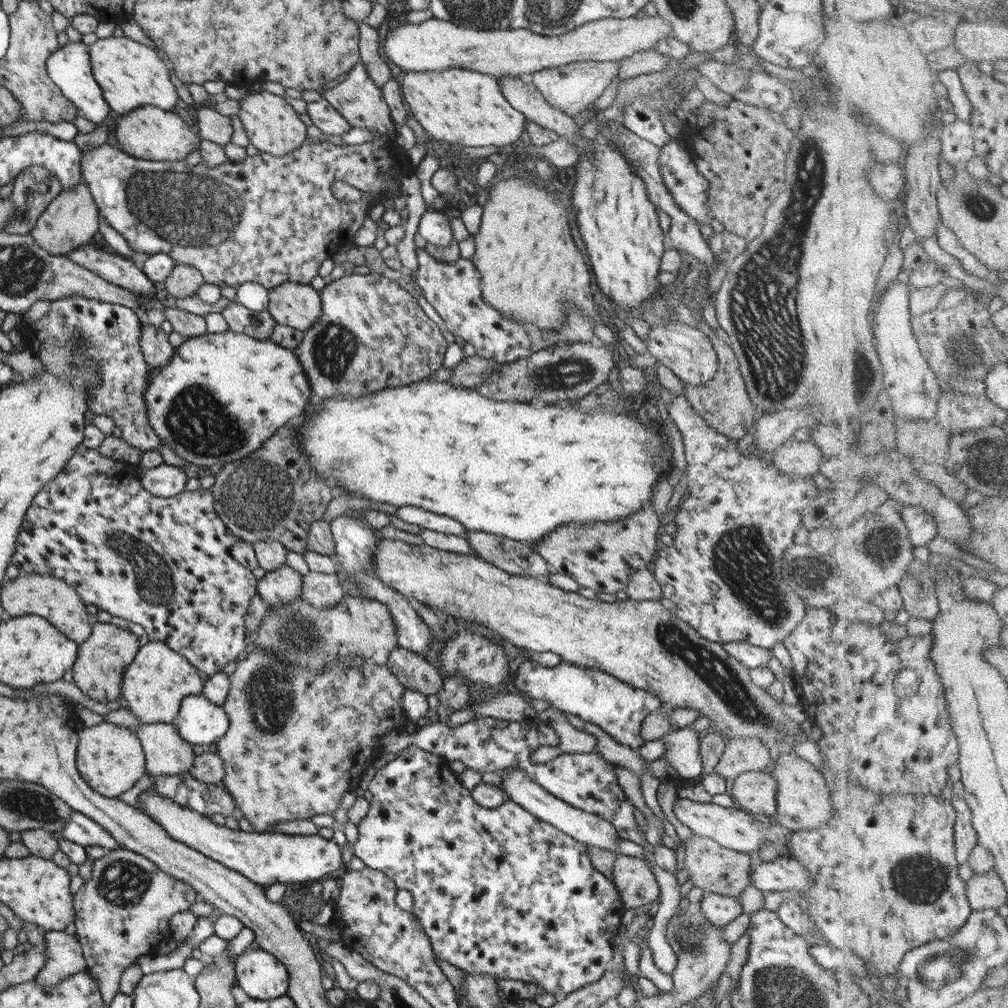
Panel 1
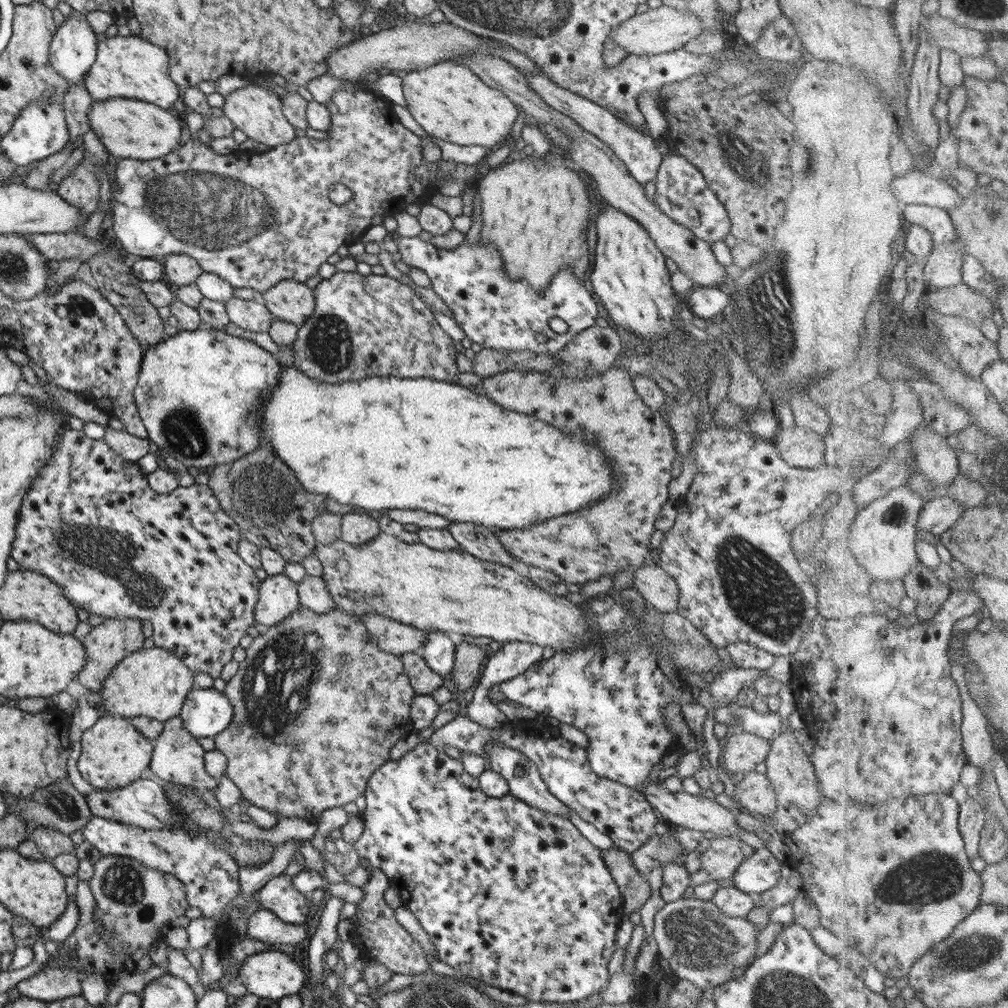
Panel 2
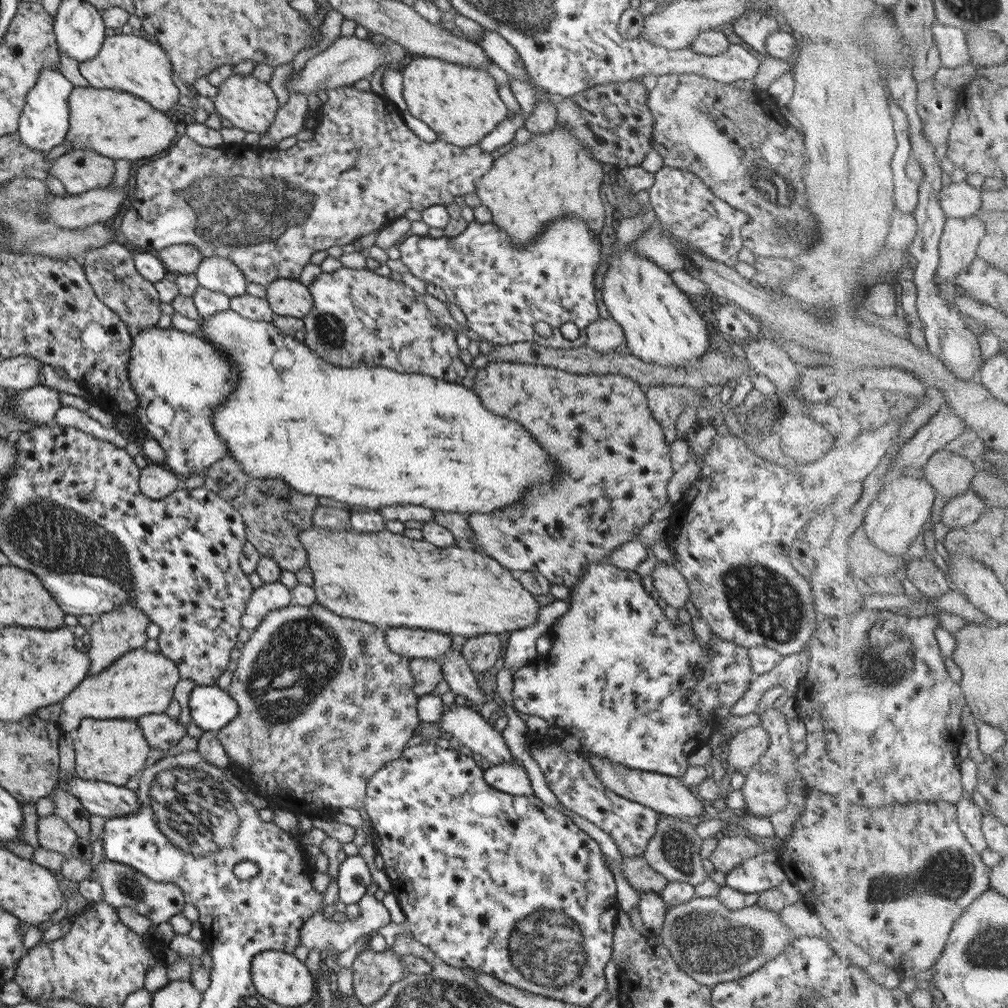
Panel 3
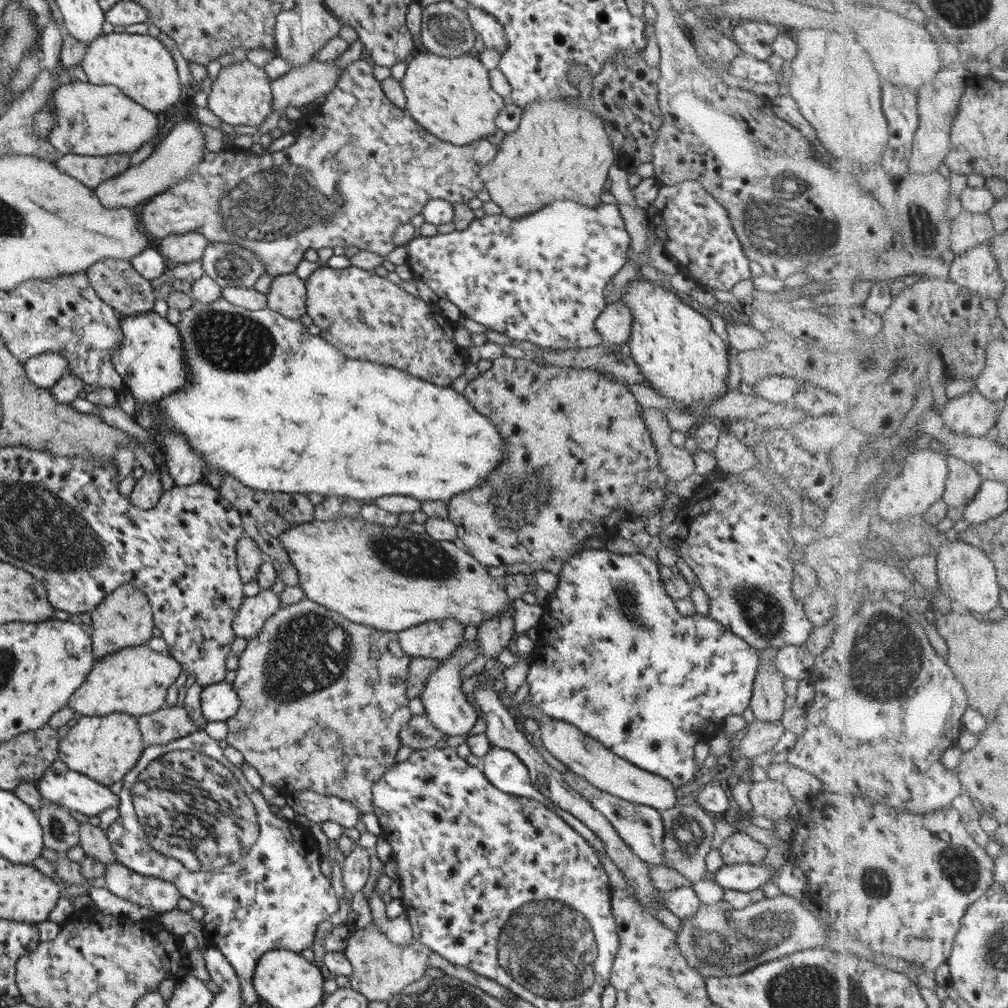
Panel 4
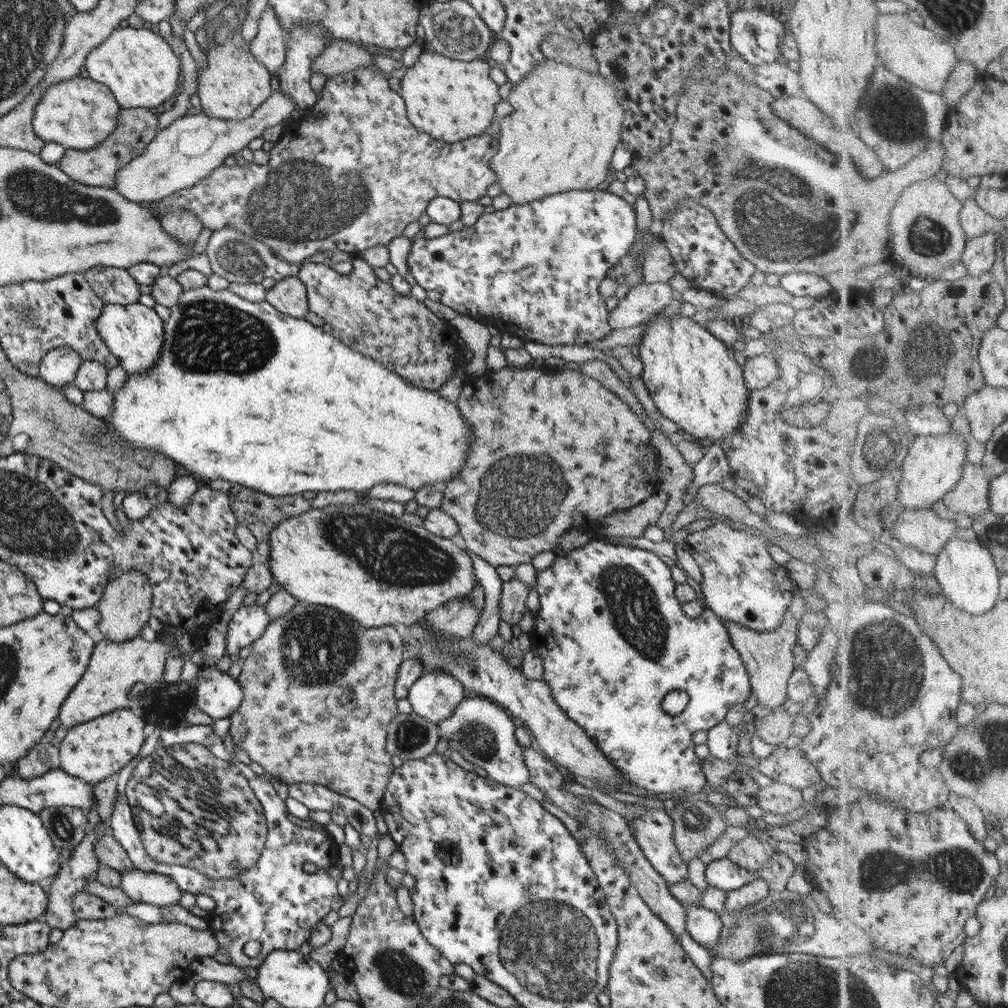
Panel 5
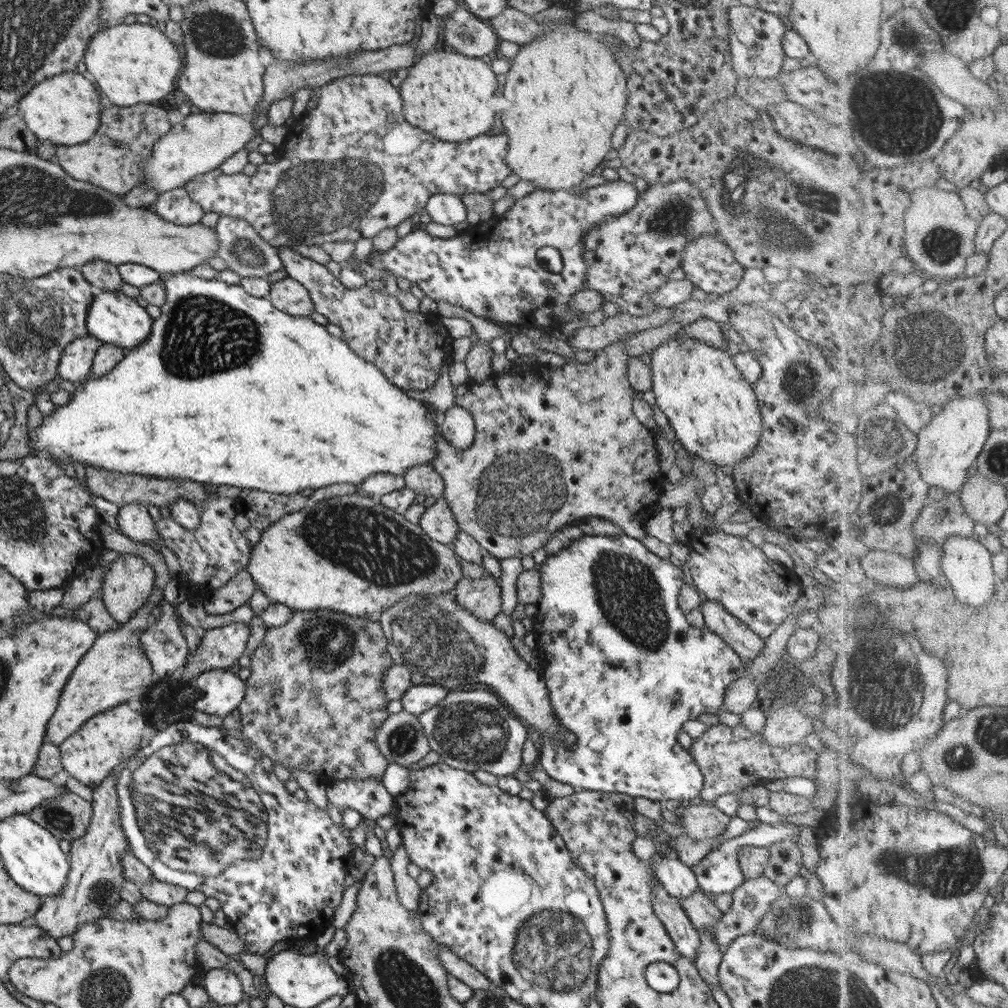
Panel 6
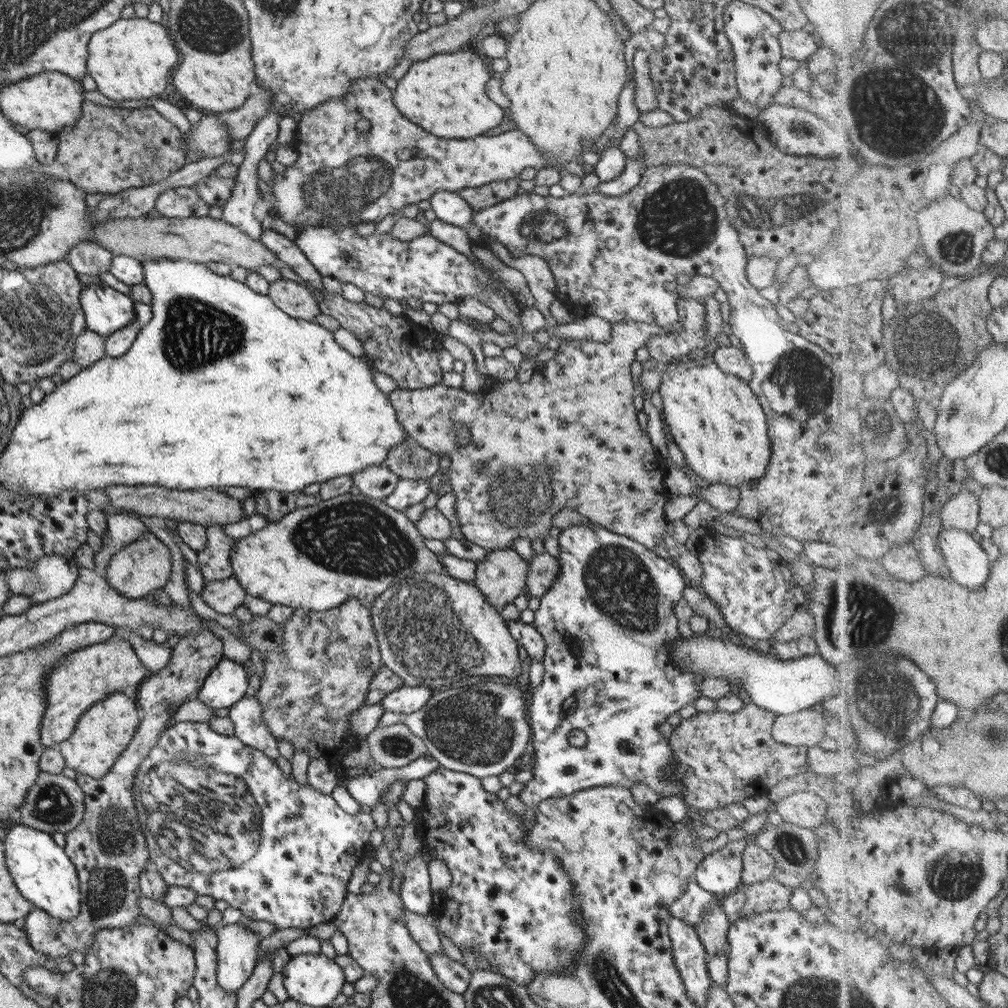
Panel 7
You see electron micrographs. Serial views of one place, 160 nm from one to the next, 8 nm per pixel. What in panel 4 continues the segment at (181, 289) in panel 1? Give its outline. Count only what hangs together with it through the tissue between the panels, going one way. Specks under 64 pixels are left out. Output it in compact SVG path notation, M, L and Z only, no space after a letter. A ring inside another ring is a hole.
M196 232L168 234L156 242L156 249L165 259L167 266L177 263L199 261L207 239Z

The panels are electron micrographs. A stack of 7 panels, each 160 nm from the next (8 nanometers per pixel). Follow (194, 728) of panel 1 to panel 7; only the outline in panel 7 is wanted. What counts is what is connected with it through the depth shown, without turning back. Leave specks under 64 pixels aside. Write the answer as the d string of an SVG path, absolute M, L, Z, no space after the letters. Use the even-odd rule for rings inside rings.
M223 658L207 674L195 698L213 710L229 708L247 694L249 674L244 665Z

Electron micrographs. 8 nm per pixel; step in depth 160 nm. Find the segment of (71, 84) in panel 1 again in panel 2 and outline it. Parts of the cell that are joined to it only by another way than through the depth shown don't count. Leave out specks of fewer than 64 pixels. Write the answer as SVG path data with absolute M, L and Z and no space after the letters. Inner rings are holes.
M71 11L49 41L49 67L67 84L84 86L85 74L96 58L97 43L95 33L84 15Z

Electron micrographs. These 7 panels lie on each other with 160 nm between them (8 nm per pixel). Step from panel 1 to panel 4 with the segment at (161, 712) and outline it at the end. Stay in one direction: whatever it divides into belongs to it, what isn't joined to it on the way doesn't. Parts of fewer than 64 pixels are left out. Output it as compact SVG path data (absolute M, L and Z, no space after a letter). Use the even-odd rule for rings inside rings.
M146 644L120 648L96 660L79 688L67 701L67 708L81 716L103 716L113 713L127 713L132 717L151 714L164 706L165 690L171 686L180 666L165 652L156 652Z

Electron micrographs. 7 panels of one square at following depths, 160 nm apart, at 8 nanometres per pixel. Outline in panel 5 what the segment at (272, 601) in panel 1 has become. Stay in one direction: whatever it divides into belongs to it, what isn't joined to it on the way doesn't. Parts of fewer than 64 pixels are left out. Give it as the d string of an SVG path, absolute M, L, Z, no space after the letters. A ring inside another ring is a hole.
M243 606L233 613L226 624L224 640L225 654L237 654L241 648L249 646L261 636L263 629L269 624L263 606Z

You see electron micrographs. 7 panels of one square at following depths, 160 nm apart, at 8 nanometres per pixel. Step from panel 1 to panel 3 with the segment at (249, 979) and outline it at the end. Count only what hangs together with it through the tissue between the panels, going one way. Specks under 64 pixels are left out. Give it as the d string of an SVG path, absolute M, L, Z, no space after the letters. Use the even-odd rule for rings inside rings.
M263 951L252 956L250 977L257 994L268 998L271 1002L282 1007L298 1007L311 1000L313 996L313 982L305 964L292 953L283 951Z

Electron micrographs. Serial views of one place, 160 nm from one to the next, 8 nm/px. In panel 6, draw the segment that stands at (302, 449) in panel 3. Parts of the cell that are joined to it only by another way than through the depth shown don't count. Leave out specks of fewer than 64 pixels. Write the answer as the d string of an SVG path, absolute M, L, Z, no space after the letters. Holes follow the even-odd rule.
M183 271L180 273L163 273L163 276L161 276L159 281L164 288L165 300L160 306L159 316L152 319L153 324L151 324L151 332L149 332L147 338L145 338L141 344L125 351L123 358L115 364L115 366L111 368L107 374L102 374L98 377L87 374L85 379L82 382L79 382L80 385L70 394L69 400L65 404L54 407L49 415L42 418L39 426L37 426L34 430L29 432L27 431L27 445L30 445L30 448L32 448L31 454L33 454L34 450L41 450L41 452L47 452L49 460L53 463L64 462L64 464L75 464L75 462L79 462L79 464L82 465L90 464L90 466L100 468L101 470L110 470L111 472L120 472L121 474L139 474L143 476L155 476L156 478L179 478L201 484L216 484L216 486L225 484L227 486L236 486L240 489L255 489L258 491L279 493L282 495L299 493L301 490L305 490L305 488L321 488L327 486L327 484L337 484L337 482L347 482L347 484L359 486L360 482L364 478L367 478L367 476L379 473L389 473L393 474L393 476L400 476L402 478L404 472L415 465L432 464L433 457L435 456L435 437L440 436L440 431L437 427L440 420L440 413L429 407L429 405L422 406L419 401L415 401L414 399L407 397L405 393L403 393L402 389L394 384L391 384L376 366L369 364L366 360L357 356L357 354L355 354L347 346L347 343L342 338L339 339L337 337L330 336L325 327L316 324L316 322L311 320L309 317L289 316L287 313L281 312L270 303L268 298L251 296L243 290L241 285L227 284L226 282L217 279L201 279L195 277L192 273L190 273L190 271Z

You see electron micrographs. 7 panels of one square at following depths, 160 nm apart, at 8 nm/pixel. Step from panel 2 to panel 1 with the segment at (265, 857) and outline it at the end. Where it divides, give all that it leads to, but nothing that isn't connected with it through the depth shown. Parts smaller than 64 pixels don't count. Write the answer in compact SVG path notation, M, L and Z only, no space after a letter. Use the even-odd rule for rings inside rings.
M151 786L137 794L139 802L135 808L158 824L173 840L194 848L211 860L238 872L259 886L270 886L280 882L287 886L303 884L309 880L323 880L326 874L341 866L341 847L332 839L317 834L293 835L275 832L256 833L231 830L225 825L216 825L209 817L199 815L189 808L181 808Z

